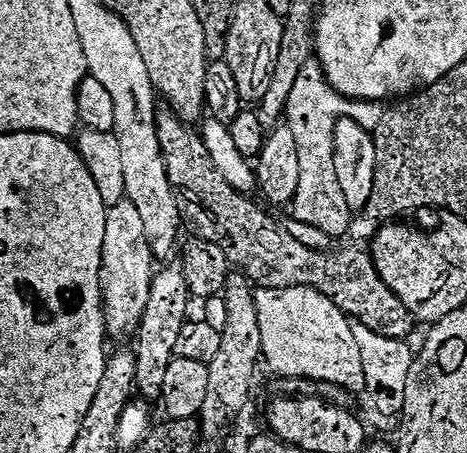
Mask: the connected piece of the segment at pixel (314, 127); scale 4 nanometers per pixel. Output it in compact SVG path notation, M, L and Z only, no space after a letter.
M310 59L299 73L286 105L290 121L288 128L295 136L299 150L299 183L290 209L293 209L300 222L316 227L332 237L338 237L347 231L352 215L338 183L336 167L333 166L335 127L338 120L349 112L348 105L349 102L327 84L321 68Z

